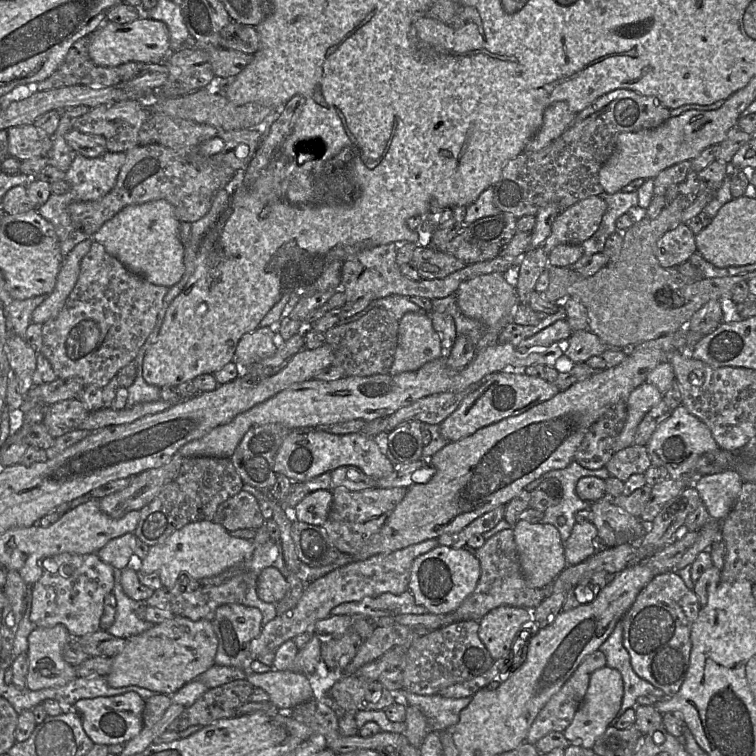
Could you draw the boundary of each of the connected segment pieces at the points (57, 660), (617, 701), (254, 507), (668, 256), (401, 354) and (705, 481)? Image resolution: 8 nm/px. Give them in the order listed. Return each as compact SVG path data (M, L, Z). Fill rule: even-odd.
M64 625L37 627L28 636L27 688L37 691L61 687L75 679L75 667L63 658L63 649L73 638Z
M608 666L595 670L591 674L584 699L571 724L563 731L563 735L570 744L592 749L597 738L611 725L621 707L622 698L623 680L620 672Z
M241 490L218 506L213 521L231 532L239 529L257 530L265 518L257 499Z
M679 222L657 241L656 257L664 268L677 267L696 251L696 235L686 223Z
M408 312L398 321L398 345L389 374L416 371L427 362L444 356L441 338L433 328L432 320L426 312Z
M733 470L696 476L692 487L699 492L703 504L714 520L722 521L736 503L743 485L741 475Z

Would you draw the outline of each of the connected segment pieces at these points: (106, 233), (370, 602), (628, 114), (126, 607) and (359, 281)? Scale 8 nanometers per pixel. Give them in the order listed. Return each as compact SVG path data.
M154 200L123 208L105 222L91 239L100 243L130 272L152 284L171 288L185 273L184 246L179 238L180 224L169 202Z
M409 590L401 594L383 593L375 597L365 597L360 601L342 603L331 610L330 615L359 615L368 619L395 617L401 614L421 615L428 610L415 603Z
M624 88L608 92L578 113L566 131L548 146L535 152L523 151L509 160L502 170L500 180L493 186L493 203L500 211L511 213L518 219L522 216L536 216L549 203L558 204L562 211L590 196L599 196L604 192L599 182L599 171L614 152L618 135L656 128L670 117L670 110L652 96Z
M114 570L115 584L112 590L117 600L116 618L112 625L106 630L108 633L127 639L148 630L155 624L151 624L138 616L138 609L145 602L138 602L129 598L121 586L121 571Z
M389 243L367 248L345 260L341 266L341 289L343 289L346 302L353 302L364 296L372 297L372 300L384 298L391 295L420 296L428 299L440 299L456 293L459 285L466 280L482 274L494 272L504 273L515 262L515 256L500 256L494 259L467 264L464 268L451 273L442 279L420 279L411 280L405 277L396 264L396 253L398 245Z

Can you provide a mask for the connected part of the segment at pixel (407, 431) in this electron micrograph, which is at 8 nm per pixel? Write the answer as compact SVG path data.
M407 421L387 434L390 453L398 462L410 463L423 458L423 430L425 423Z

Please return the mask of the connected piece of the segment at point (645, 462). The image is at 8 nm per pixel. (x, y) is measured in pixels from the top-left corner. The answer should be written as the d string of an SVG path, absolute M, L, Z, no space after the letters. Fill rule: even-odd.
M633 444L616 452L605 468L611 476L627 481L633 474L645 474L652 466L646 446Z

